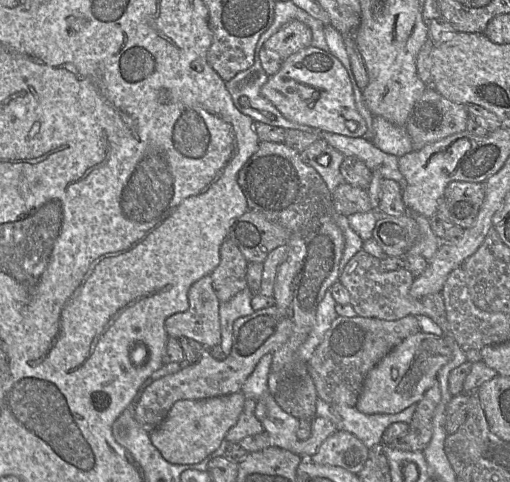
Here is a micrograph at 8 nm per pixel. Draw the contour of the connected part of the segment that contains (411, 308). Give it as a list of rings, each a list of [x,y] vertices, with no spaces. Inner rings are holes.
[[[361,249],[350,259],[339,275],[338,281],[348,290],[350,304],[356,314],[365,318],[378,318],[387,321],[399,320],[407,315],[425,315],[442,329],[447,340],[454,340],[449,331],[446,310],[445,315],[441,315],[435,310],[426,308],[421,300],[415,299],[409,294],[415,279],[412,273],[405,267],[395,271],[380,271],[380,261]]]

